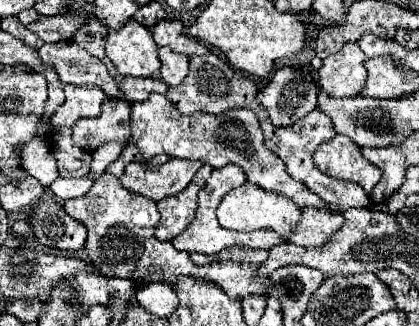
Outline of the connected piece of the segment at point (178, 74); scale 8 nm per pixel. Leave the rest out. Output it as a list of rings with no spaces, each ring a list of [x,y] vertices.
[[[161,47],[159,59],[161,59],[161,79],[167,85],[179,85],[189,71],[189,57],[183,53],[175,53],[167,47]]]

